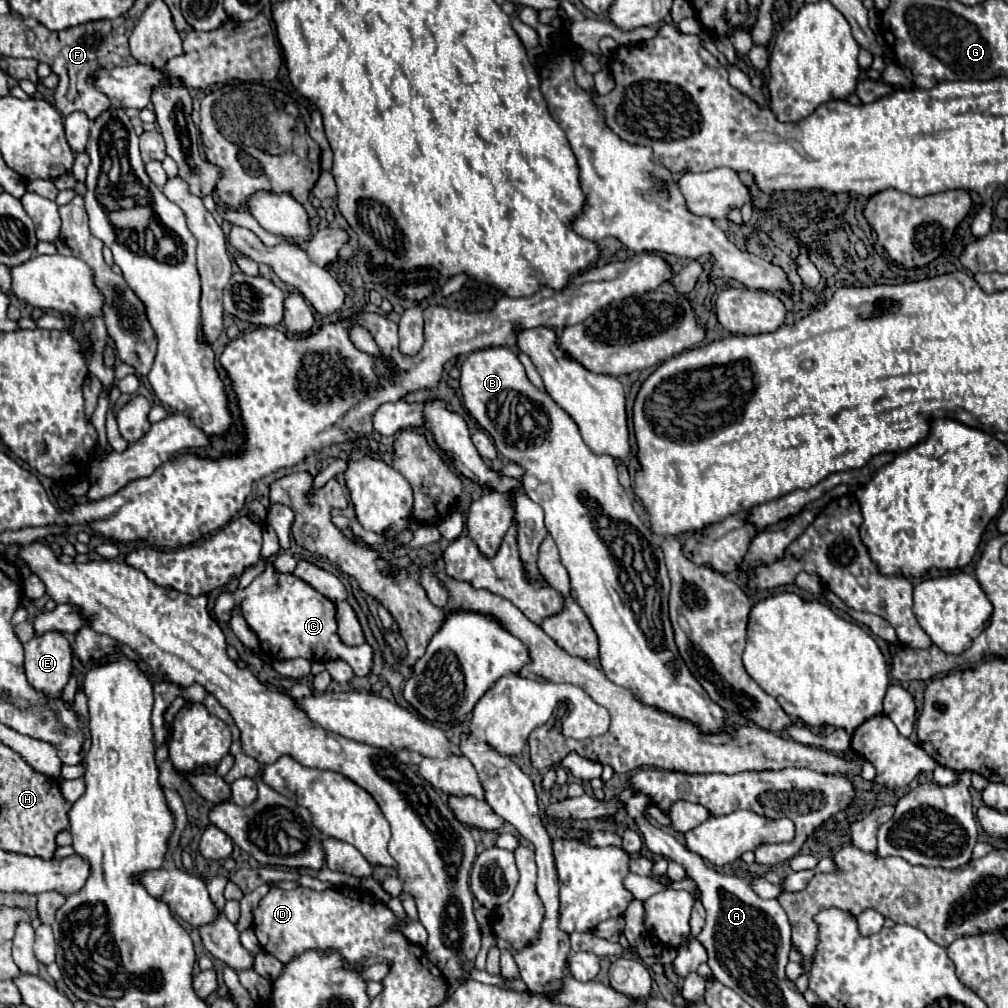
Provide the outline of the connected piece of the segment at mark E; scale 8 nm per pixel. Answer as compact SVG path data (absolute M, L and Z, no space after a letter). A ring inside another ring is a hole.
M61 632L33 636L25 644L25 676L29 684L49 696L59 698L71 676L71 648Z

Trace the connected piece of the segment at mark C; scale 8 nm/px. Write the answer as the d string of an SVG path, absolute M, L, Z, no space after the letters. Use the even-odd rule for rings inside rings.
M267 562L267 568L247 586L237 588L235 592L221 592L213 606L213 616L217 622L229 624L231 612L241 608L249 628L257 634L261 650L271 660L291 660L291 658L307 658L313 662L329 662L343 660L347 662L355 676L367 676L373 668L373 648L363 644L357 648L345 646L337 636L337 618L335 604L317 592L311 584L303 582L293 574L275 572L273 562Z

